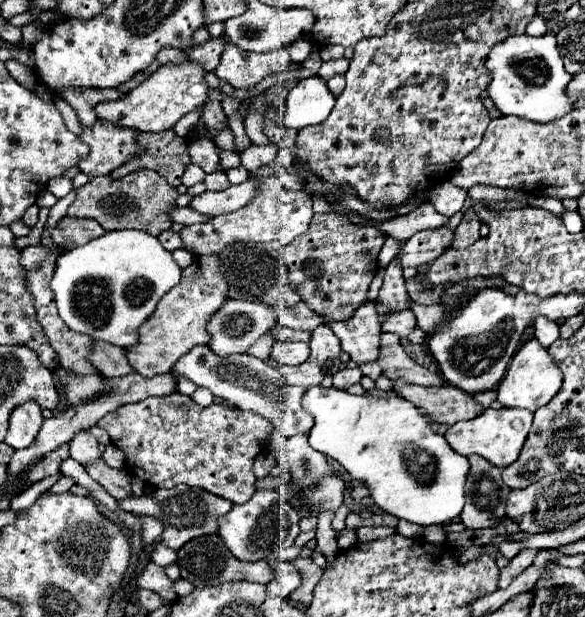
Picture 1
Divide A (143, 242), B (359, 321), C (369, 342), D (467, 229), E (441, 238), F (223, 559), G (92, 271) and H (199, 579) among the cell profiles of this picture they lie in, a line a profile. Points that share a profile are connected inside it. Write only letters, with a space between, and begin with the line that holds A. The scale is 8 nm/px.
A G
B C
D
E
F H

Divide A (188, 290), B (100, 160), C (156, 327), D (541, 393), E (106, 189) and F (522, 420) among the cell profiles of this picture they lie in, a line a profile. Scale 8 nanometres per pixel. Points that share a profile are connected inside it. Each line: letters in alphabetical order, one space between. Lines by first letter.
A C
B
D
E
F

